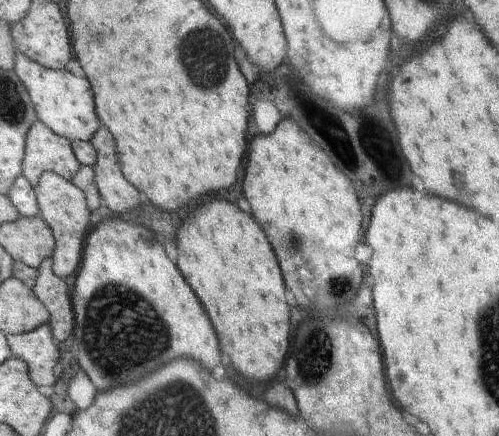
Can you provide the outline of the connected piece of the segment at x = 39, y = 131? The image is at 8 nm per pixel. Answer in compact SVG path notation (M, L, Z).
M40 119L31 126L23 174L36 188L48 171L73 180L82 168L71 139L59 135Z

